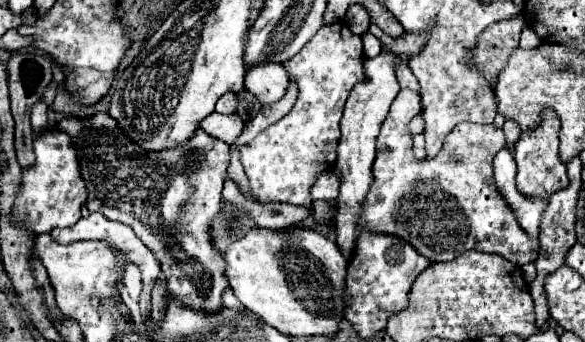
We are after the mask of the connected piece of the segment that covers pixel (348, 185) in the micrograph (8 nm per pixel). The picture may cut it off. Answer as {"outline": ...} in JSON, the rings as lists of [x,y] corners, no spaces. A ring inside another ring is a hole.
{"outline":[[[375,24],[371,26],[371,32],[381,42],[381,54],[373,60],[365,60],[365,80],[357,82],[349,94],[349,100],[345,104],[345,114],[341,118],[341,142],[337,150],[337,168],[343,172],[343,182],[337,198],[337,246],[341,248],[343,256],[349,260],[355,248],[355,230],[357,230],[357,218],[361,210],[361,202],[367,196],[367,190],[373,182],[373,160],[375,160],[375,140],[379,136],[381,124],[387,118],[389,106],[395,100],[397,92],[401,90],[397,78],[395,78],[395,66],[405,60],[409,62],[413,56],[417,56],[423,46],[427,44],[427,36],[431,28],[421,32],[403,32],[397,38],[391,38],[389,34],[381,32]]]}

